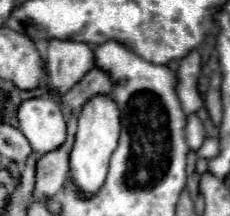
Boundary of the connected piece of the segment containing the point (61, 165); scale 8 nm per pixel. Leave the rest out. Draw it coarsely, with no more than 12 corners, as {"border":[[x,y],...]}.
{"border":[[70,118],[68,140],[40,156],[36,198],[54,198],[68,180],[68,158],[76,134]]}

